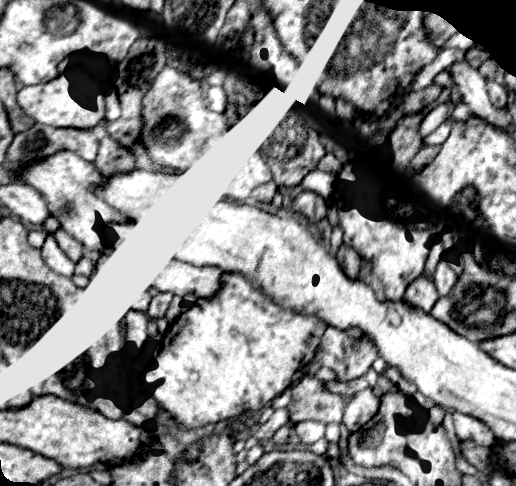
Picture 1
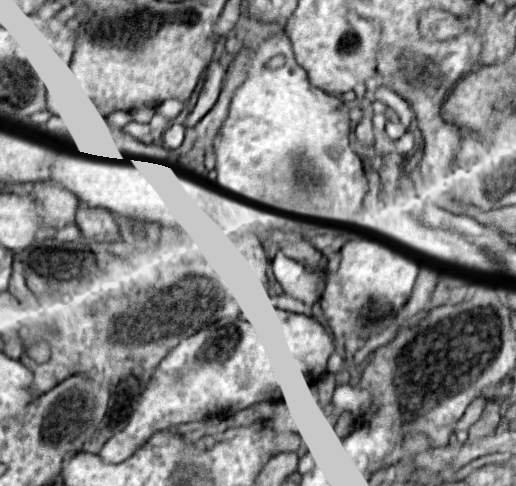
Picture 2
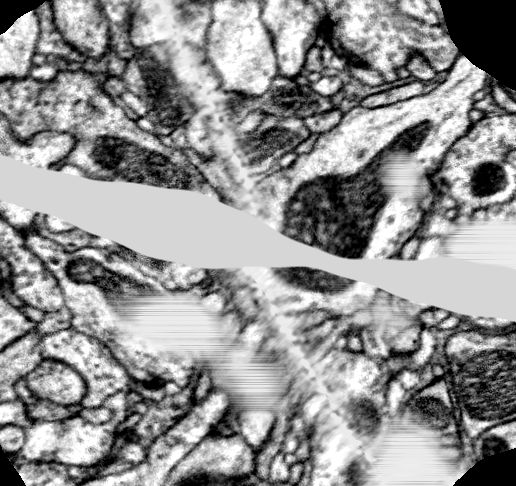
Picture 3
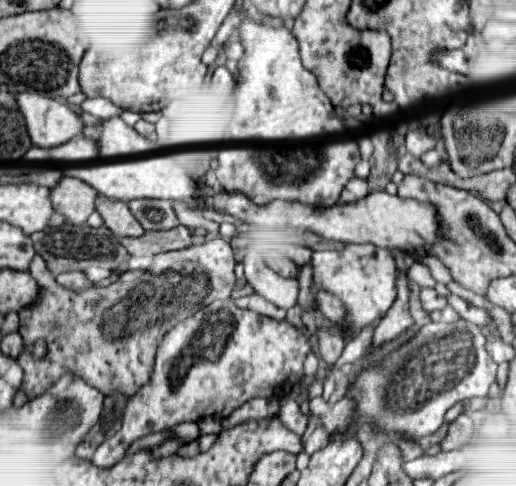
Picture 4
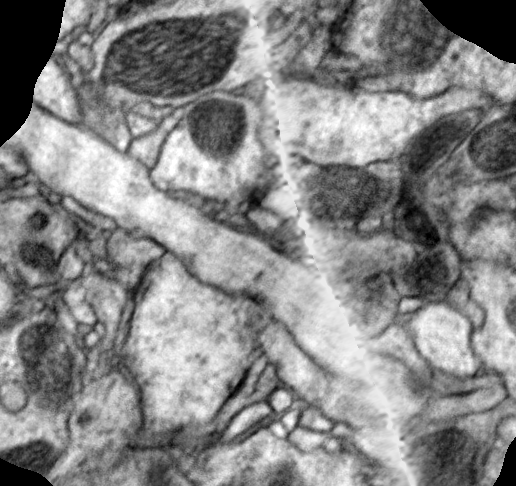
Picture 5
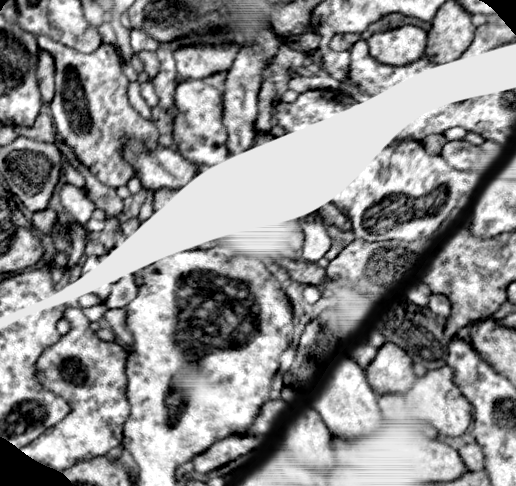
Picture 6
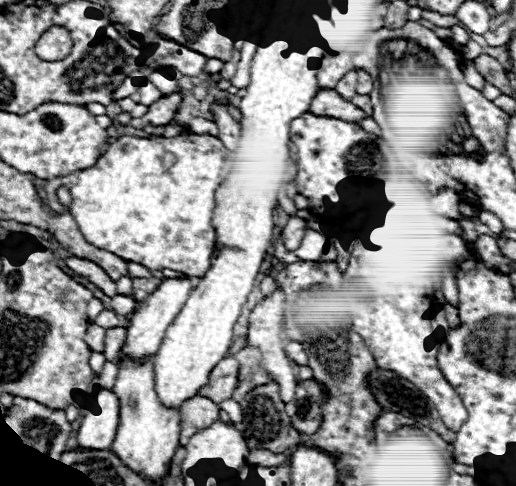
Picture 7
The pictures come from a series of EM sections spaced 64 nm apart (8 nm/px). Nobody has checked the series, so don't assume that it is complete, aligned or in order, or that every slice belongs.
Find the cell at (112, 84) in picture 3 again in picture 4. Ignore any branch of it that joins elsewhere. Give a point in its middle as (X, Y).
(76, 281)

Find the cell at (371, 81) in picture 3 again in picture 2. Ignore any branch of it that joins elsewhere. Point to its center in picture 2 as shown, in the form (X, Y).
(171, 109)

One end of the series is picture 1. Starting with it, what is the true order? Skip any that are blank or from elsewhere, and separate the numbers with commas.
1, 5, 7, 2, 4, 6, 3

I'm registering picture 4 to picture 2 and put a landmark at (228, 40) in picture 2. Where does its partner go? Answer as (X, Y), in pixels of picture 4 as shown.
(233, 47)

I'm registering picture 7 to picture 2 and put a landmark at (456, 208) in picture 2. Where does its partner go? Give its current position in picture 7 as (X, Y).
(234, 58)

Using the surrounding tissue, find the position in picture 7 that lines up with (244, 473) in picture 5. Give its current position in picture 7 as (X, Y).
(41, 289)

